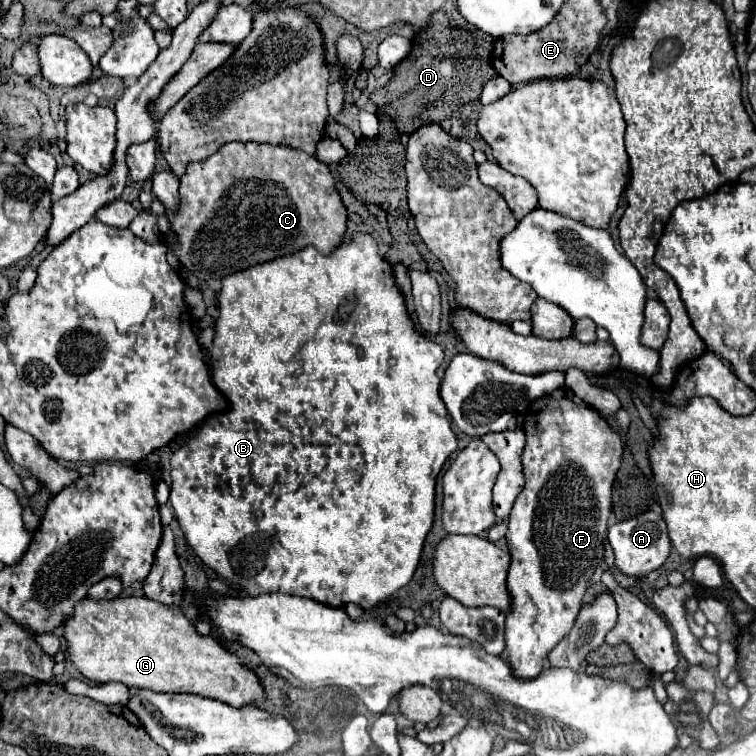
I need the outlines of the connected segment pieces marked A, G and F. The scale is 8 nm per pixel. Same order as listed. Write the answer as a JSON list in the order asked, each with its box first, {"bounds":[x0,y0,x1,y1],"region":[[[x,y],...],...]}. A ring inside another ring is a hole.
[{"bounds":[608,511,670,577],"region":[[[646,511],[646,513],[638,515],[638,517],[618,521],[616,525],[612,525],[608,529],[608,539],[610,539],[610,545],[614,549],[616,567],[624,575],[630,575],[630,577],[648,575],[650,571],[658,569],[666,561],[666,557],[670,553],[670,539],[668,539],[666,523],[654,511]]]},{"bounds":[64,597,264,707],"region":[[[84,597],[76,603],[74,613],[64,621],[64,641],[72,665],[94,683],[118,681],[130,689],[150,689],[158,693],[196,693],[202,697],[218,699],[222,703],[242,707],[248,703],[258,705],[264,697],[260,679],[238,661],[236,655],[226,651],[216,639],[200,637],[180,609],[156,603],[148,597],[114,597],[110,601],[94,601]]]},{"bounds":[506,387,624,679],"region":[[[566,387],[534,401],[532,415],[534,417],[528,419],[538,421],[524,421],[526,447],[522,465],[526,483],[514,501],[506,531],[506,543],[512,555],[508,573],[512,611],[506,615],[506,651],[512,673],[518,679],[534,679],[544,671],[550,649],[570,633],[578,611],[582,609],[588,579],[604,557],[606,521],[612,511],[612,483],[624,449],[622,437],[606,423],[606,419]]]}]

